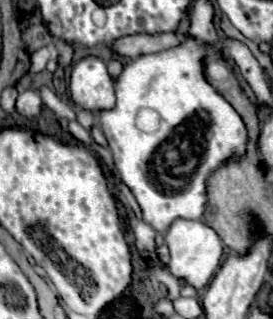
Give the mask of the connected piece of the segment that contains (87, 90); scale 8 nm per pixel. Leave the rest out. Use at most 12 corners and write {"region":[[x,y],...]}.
{"region":[[95,55],[73,63],[73,103],[97,111],[115,105],[113,79]]}

